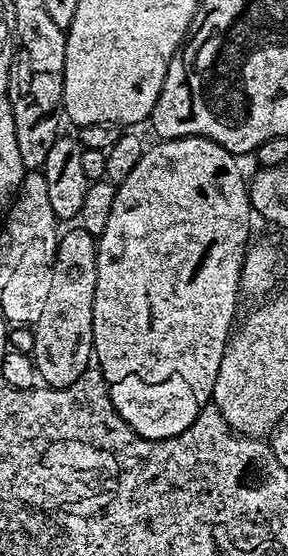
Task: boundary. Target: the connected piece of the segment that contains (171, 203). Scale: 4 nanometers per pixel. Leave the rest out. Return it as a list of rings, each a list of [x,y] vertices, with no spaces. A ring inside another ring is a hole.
[[[177,137],[171,141],[159,140],[158,145],[151,144],[146,152],[142,154],[140,163],[136,163],[136,167],[128,174],[128,179],[124,179],[116,188],[116,203],[112,203],[112,215],[108,215],[108,227],[104,227],[101,237],[97,238],[98,262],[96,263],[96,295],[94,296],[94,357],[96,358],[97,368],[101,369],[107,386],[110,390],[110,398],[114,404],[114,410],[132,426],[135,431],[142,437],[146,437],[149,441],[162,441],[166,437],[174,437],[177,433],[183,433],[187,427],[193,423],[201,406],[207,404],[214,396],[214,384],[216,383],[216,375],[220,371],[220,359],[224,359],[224,351],[226,343],[232,336],[232,330],[236,325],[236,317],[234,321],[234,312],[238,309],[238,297],[240,298],[240,290],[242,287],[242,264],[246,258],[246,250],[251,244],[250,241],[250,217],[252,218],[252,210],[250,207],[250,190],[248,188],[247,178],[242,178],[242,169],[238,166],[239,158],[235,154],[230,153],[224,147],[220,147],[215,141],[210,141],[206,137]],[[159,405],[158,413],[162,417],[166,417],[163,421],[154,421],[158,417],[158,413],[154,408]]]

